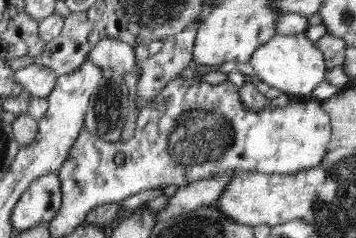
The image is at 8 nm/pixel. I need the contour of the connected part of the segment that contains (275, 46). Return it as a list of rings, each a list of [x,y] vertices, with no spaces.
[[[306,33],[278,35],[261,45],[250,57],[250,67],[261,81],[290,97],[310,98],[312,91],[325,80],[326,62],[323,53],[316,48]]]

